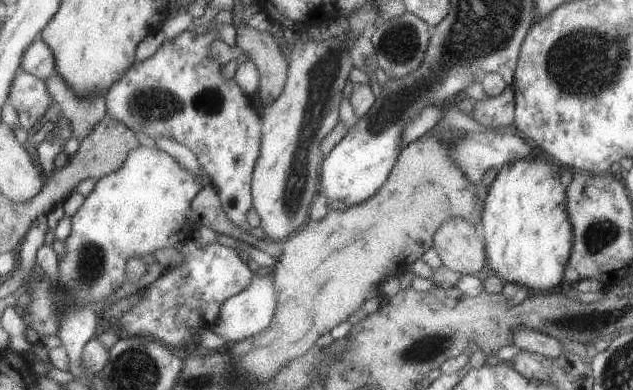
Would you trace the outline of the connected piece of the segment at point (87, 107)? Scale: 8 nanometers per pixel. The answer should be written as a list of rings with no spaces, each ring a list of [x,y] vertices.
[[[54,73],[44,80],[51,100],[56,102],[62,116],[68,121],[71,134],[81,141],[86,138],[105,115],[105,99],[102,95],[92,95],[85,99],[77,97],[73,90]]]

